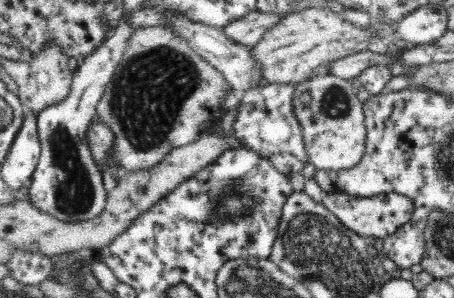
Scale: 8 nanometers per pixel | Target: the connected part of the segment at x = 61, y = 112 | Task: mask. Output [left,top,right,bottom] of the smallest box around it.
[23,20,134,222]

